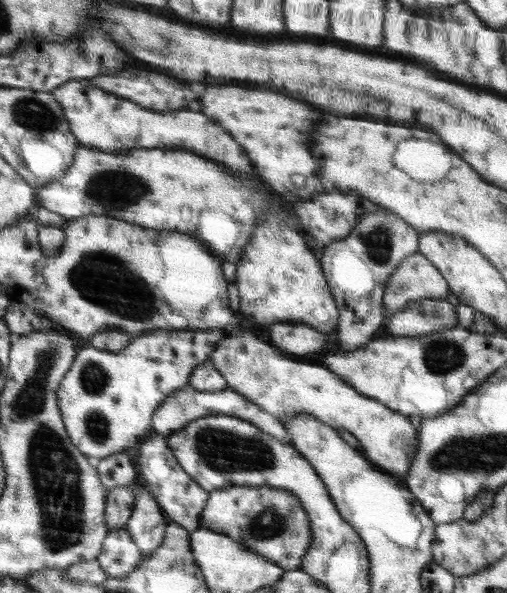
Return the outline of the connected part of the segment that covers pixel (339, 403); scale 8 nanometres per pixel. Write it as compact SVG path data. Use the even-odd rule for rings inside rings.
M242 332L224 338L214 349L209 363L221 371L228 389L257 403L278 419L291 419L298 414L310 414L322 419L333 430L346 430L361 445L362 453L375 467L398 479L406 477L418 451L418 428L408 415L387 407L378 399L367 397L350 386L338 373L316 361L302 362L284 358L270 342L262 342L252 332Z

